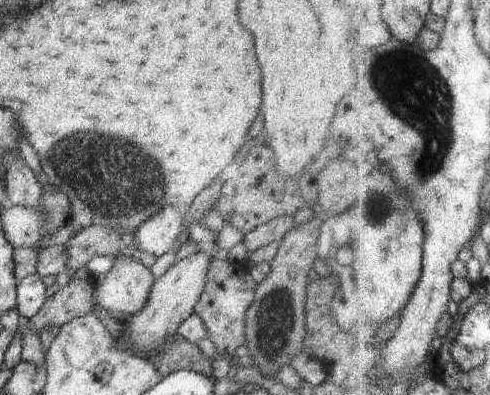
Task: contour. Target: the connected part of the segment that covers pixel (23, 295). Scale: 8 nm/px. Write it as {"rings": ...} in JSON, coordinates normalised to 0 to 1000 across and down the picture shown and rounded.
{"rings":[[[78,696],[55,699],[33,724],[33,775],[41,800],[63,808],[92,772],[96,729]]]}

